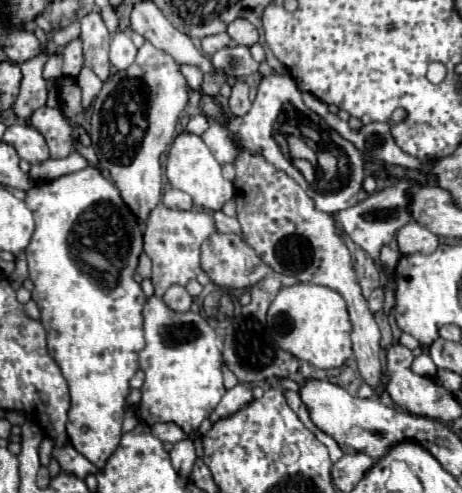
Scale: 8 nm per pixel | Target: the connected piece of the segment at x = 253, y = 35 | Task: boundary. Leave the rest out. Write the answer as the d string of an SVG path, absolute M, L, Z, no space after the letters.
M237 18L233 20L229 26L227 26L227 34L239 44L239 46L253 46L257 42L257 28L249 22L249 20L243 20L243 18Z

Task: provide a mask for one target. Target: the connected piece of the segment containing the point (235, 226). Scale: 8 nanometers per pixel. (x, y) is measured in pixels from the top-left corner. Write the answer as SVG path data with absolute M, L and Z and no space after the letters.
M215 212L213 216L215 216L215 228L219 232L235 232L235 234L241 234L241 226L239 226L237 218L229 218L223 212Z

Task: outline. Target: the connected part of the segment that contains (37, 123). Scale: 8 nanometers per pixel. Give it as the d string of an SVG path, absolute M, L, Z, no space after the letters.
M43 106L35 110L31 116L31 124L45 136L51 150L51 158L65 158L73 152L71 124L65 120L59 108Z

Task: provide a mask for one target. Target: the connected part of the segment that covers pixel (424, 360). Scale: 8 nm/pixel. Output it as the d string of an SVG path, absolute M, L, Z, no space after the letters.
M417 356L415 358L415 364L413 364L413 372L427 374L429 378L433 378L435 372L437 372L437 366L433 364L433 360L429 356Z

